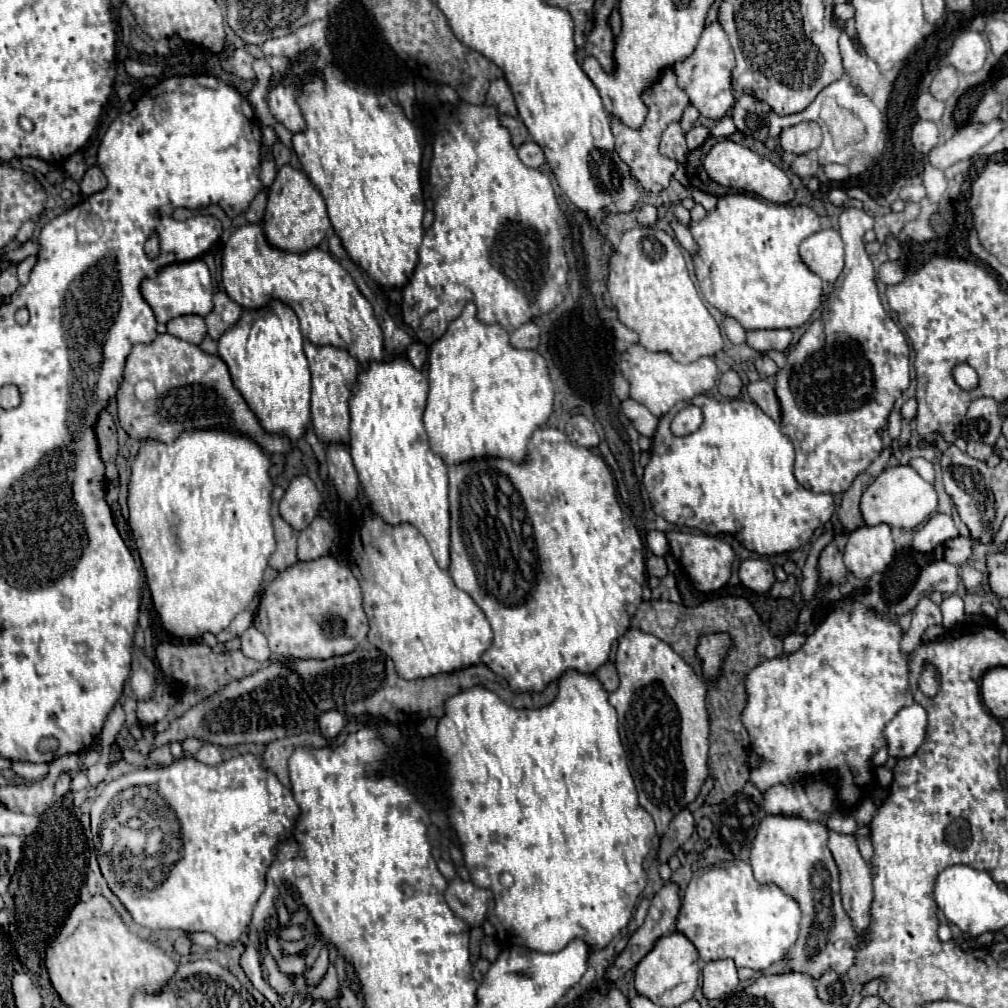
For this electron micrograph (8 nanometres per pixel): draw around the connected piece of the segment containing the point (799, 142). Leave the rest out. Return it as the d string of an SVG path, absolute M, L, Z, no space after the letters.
M813 121L799 123L781 131L781 147L785 153L803 155L821 145L821 127Z

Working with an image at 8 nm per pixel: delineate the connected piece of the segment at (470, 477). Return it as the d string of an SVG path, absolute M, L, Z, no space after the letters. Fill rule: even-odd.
M539 427L527 443L527 457L521 463L513 463L499 457L471 459L465 463L449 465L449 505L451 505L451 563L449 573L455 585L467 591L475 603L487 615L493 629L493 643L483 653L483 663L495 673L507 679L513 691L543 691L545 685L555 681L565 669L577 669L583 673L597 671L611 651L611 643L629 627L629 621L641 605L641 587L645 581L644 544L633 521L621 511L613 475L605 461L593 455L585 447L571 445L567 435L555 427Z

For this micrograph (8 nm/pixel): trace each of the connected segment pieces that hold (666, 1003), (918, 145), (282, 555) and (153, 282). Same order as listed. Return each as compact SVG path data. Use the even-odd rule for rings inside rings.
M679 931L663 935L655 941L655 947L635 967L635 987L639 995L649 997L653 1003L663 1007L679 1007L691 999L699 983L699 955L695 945Z
M917 121L911 131L911 141L919 153L929 153L939 143L939 127L933 121Z
M273 517L273 527L275 527L275 539L277 539L277 549L269 559L269 565L277 571L285 571L297 561L297 537L291 525L283 517Z
M201 259L191 261L191 263L173 263L173 265L163 267L163 271L159 271L157 277L143 279L141 295L149 303L149 307L153 309L155 319L159 323L167 323L179 315L201 315L201 317L205 317L213 309L211 275L209 275L207 265Z

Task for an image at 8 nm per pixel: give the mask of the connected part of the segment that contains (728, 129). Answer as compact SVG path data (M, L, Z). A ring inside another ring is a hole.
M725 115L723 119L719 119L715 123L715 127L709 131L709 139L725 139L729 135L733 135L737 129L735 129L735 123L729 115Z

